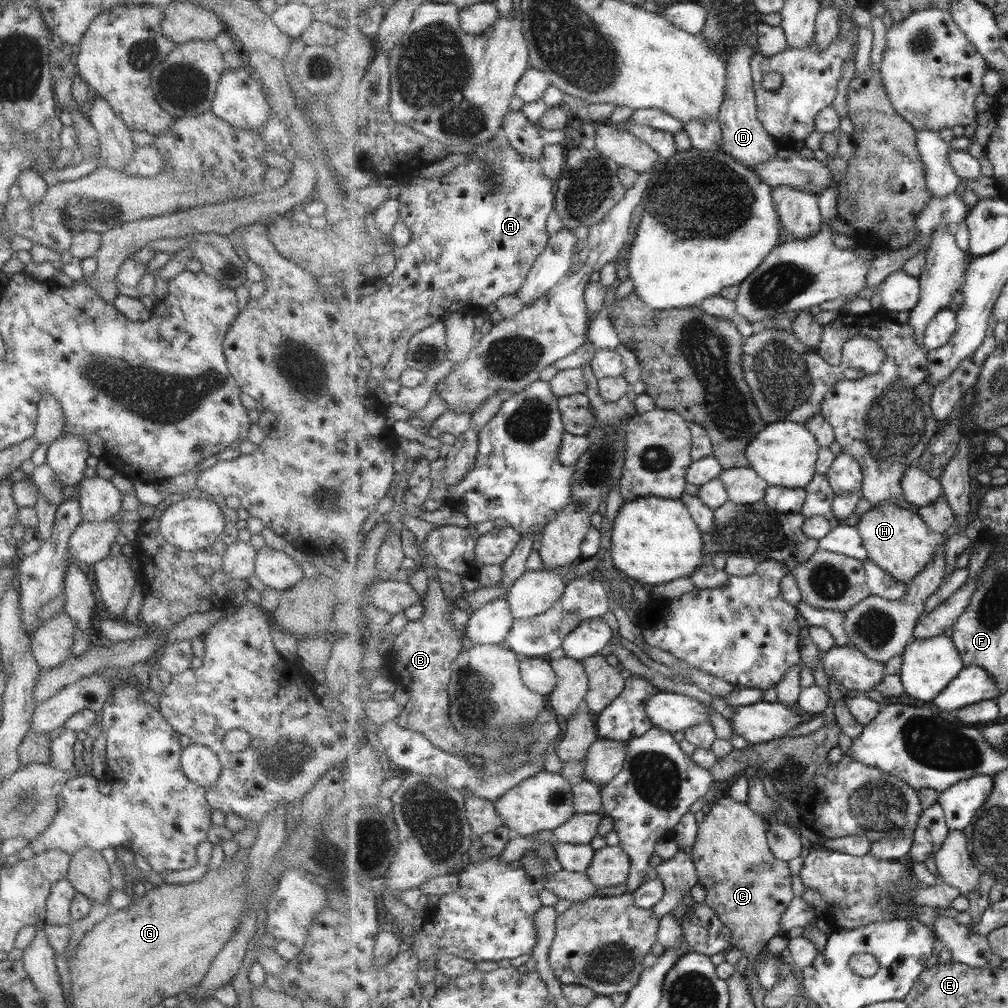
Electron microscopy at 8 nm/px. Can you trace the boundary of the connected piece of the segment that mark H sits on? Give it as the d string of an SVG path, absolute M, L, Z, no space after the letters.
M881 502L869 509L858 522L857 528L868 550L868 558L895 579L909 584L935 557L939 545L947 544L952 531L946 535L934 532L915 508L904 502Z

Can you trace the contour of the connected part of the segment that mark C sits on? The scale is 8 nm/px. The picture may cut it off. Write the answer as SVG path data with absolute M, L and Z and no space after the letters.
M724 794L715 799L706 812L698 830L692 855L699 884L705 888L705 902L733 932L732 948L741 951L749 960L759 960L771 938L779 936L781 920L795 898L793 874L789 864L779 860L768 843L767 830L771 819L755 813L747 802L738 802Z

